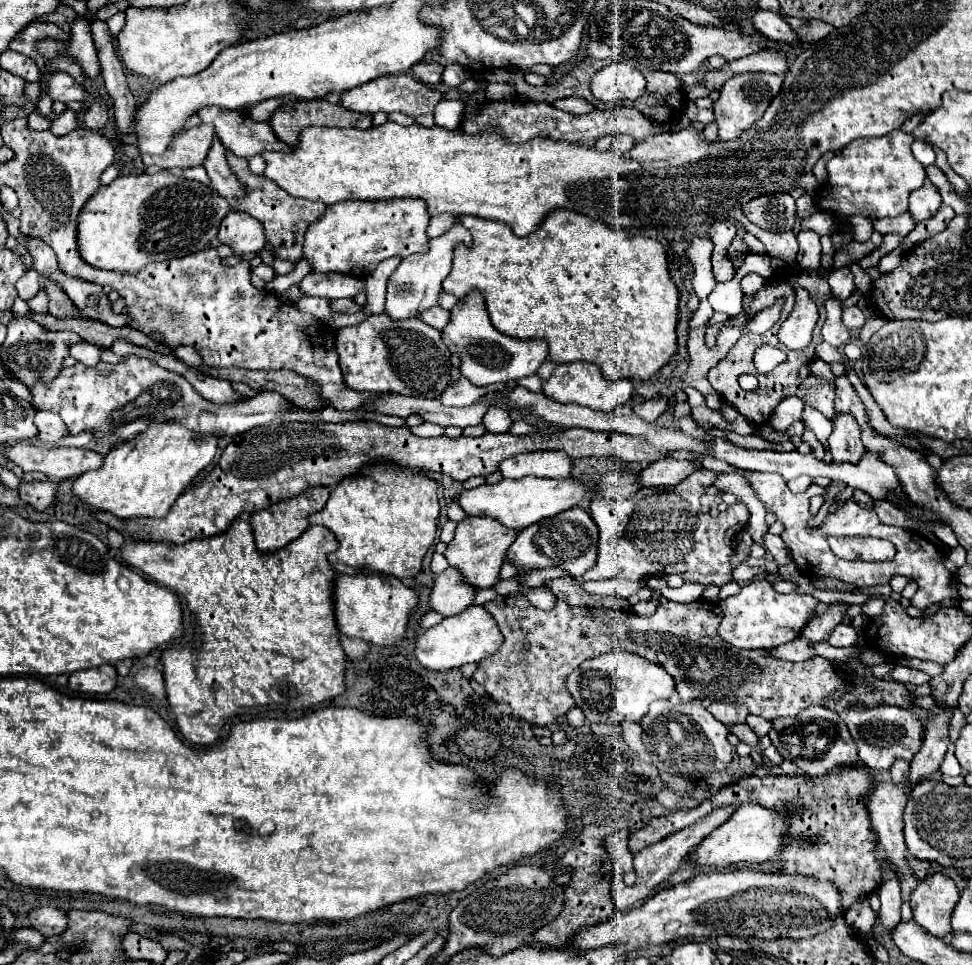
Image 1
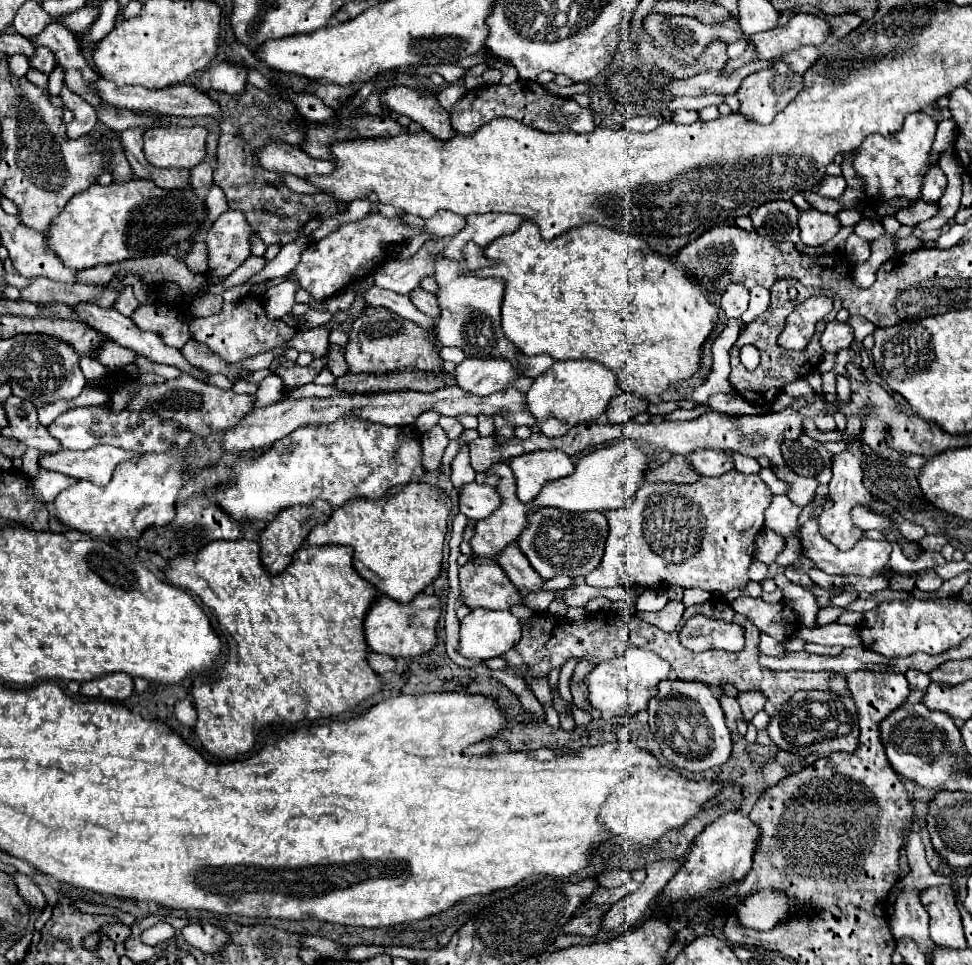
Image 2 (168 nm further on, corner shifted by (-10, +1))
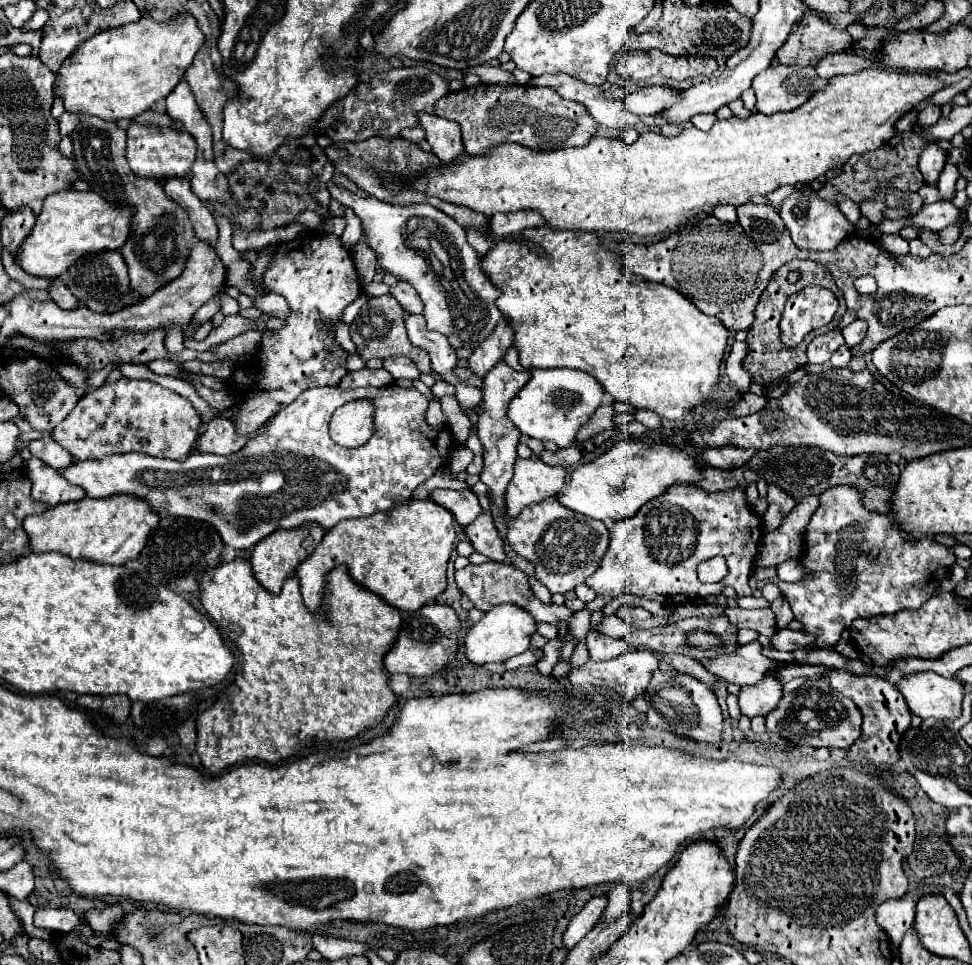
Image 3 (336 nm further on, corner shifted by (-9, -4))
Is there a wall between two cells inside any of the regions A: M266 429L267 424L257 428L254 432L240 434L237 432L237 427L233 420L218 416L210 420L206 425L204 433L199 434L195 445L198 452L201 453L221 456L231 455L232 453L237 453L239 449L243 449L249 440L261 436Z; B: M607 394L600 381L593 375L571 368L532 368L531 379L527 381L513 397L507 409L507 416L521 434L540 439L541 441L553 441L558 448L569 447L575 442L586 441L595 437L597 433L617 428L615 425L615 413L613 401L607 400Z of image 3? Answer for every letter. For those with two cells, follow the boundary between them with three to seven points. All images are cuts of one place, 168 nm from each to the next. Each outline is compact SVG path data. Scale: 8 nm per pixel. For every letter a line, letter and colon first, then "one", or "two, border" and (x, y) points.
A: one
B: two, border (607, 400), (578, 429), (574, 436), (576, 441)

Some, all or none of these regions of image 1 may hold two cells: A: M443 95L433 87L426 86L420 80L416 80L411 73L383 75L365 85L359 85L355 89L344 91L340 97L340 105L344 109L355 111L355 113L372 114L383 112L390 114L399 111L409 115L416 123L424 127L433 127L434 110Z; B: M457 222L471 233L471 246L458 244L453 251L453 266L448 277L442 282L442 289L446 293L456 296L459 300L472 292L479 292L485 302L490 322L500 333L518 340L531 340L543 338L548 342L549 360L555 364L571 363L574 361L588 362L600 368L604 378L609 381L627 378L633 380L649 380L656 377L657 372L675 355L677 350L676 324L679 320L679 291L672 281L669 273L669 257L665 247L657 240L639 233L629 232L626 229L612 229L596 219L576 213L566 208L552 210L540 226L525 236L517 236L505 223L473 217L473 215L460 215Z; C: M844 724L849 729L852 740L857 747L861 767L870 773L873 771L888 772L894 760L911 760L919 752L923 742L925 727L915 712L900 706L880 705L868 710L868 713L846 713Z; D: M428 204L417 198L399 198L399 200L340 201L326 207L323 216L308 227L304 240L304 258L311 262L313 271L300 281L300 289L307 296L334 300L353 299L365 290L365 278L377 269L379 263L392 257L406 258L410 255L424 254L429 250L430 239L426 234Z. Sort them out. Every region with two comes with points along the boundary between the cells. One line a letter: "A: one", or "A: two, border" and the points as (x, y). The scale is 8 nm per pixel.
A: one
B: one
C: one
D: two, border (312, 271), (341, 272), (364, 278)

